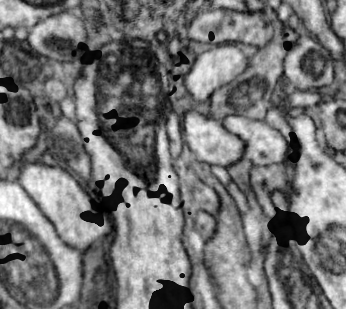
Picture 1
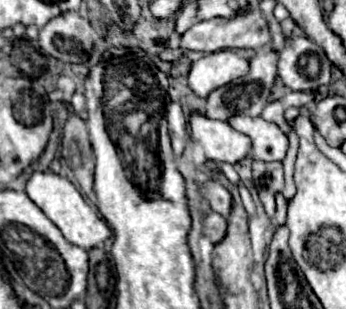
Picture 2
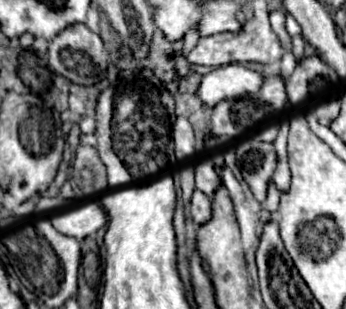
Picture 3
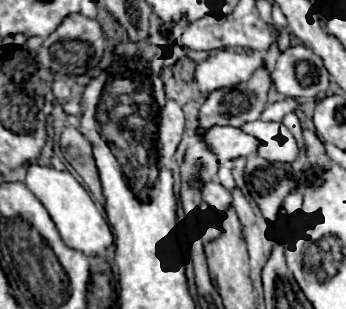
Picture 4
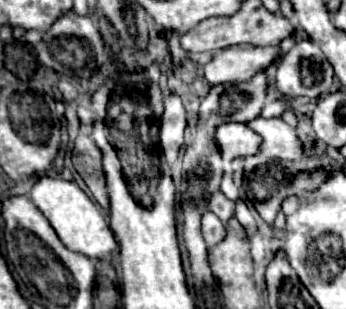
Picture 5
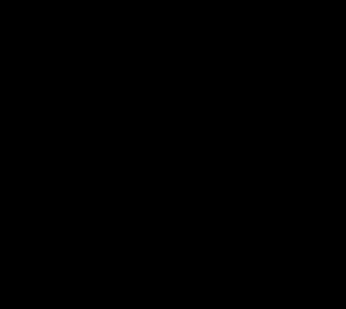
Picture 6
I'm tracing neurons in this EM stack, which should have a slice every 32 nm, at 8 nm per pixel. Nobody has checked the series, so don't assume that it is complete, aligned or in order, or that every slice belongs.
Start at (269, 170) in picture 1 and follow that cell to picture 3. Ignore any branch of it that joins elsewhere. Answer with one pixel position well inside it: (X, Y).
(256, 161)

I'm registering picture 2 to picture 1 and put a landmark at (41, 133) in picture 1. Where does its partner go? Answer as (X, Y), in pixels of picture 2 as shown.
(50, 130)

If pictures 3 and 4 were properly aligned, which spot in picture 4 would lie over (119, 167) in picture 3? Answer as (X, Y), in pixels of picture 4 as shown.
(102, 147)

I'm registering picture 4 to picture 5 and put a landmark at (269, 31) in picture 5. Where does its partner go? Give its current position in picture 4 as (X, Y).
(263, 35)

